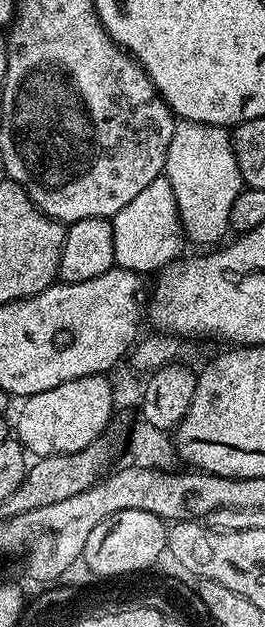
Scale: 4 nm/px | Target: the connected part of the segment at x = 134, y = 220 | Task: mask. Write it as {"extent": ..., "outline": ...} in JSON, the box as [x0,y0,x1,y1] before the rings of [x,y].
{"extent":[111,175,187,275],"outline":[[[164,175],[147,183],[147,187],[143,187],[143,191],[139,191],[139,195],[135,195],[135,199],[131,199],[131,203],[127,203],[127,207],[123,207],[123,211],[116,213],[111,220],[116,268],[153,275],[182,256],[181,244],[186,244],[187,238],[181,232],[175,191],[171,191],[171,183]]]}

